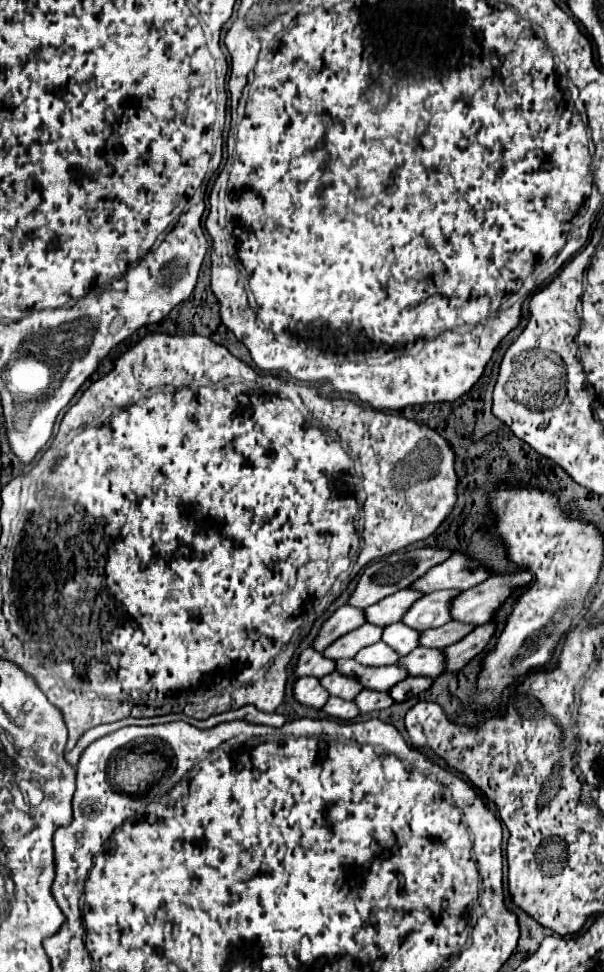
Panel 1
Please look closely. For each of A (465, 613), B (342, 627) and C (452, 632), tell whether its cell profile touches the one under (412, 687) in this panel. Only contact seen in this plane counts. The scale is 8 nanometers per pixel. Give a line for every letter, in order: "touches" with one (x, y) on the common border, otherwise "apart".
A: apart
B: apart
C: apart

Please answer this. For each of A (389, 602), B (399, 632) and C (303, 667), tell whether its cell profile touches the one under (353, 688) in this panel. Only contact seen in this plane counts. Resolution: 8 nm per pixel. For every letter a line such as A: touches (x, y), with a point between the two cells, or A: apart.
A: apart
B: apart
C: touches (327, 674)

